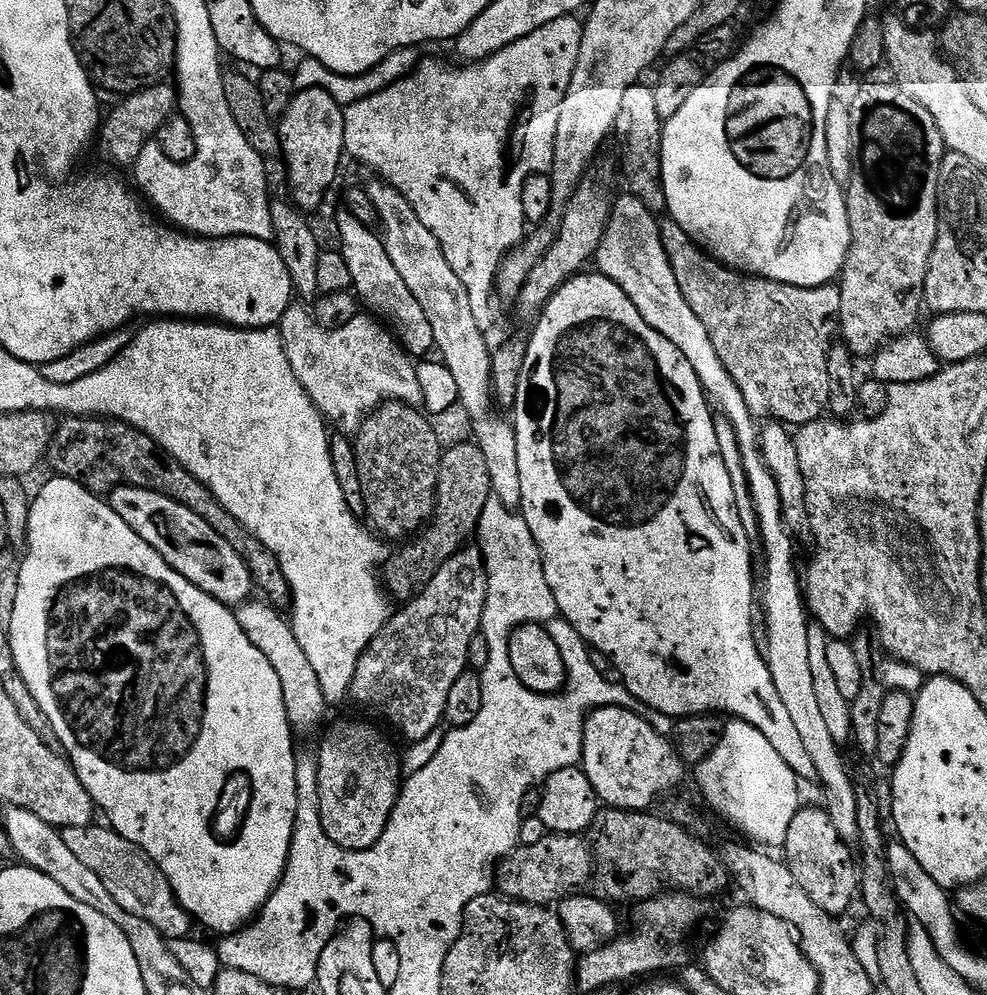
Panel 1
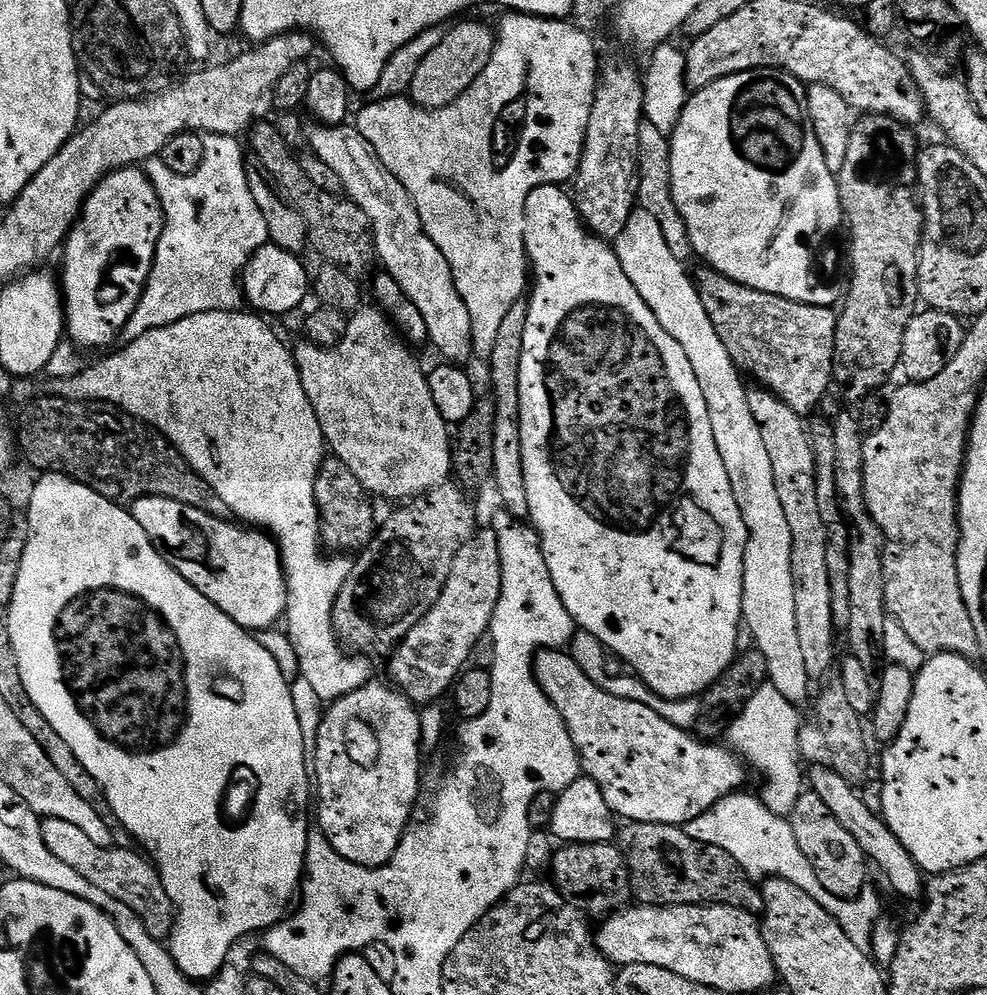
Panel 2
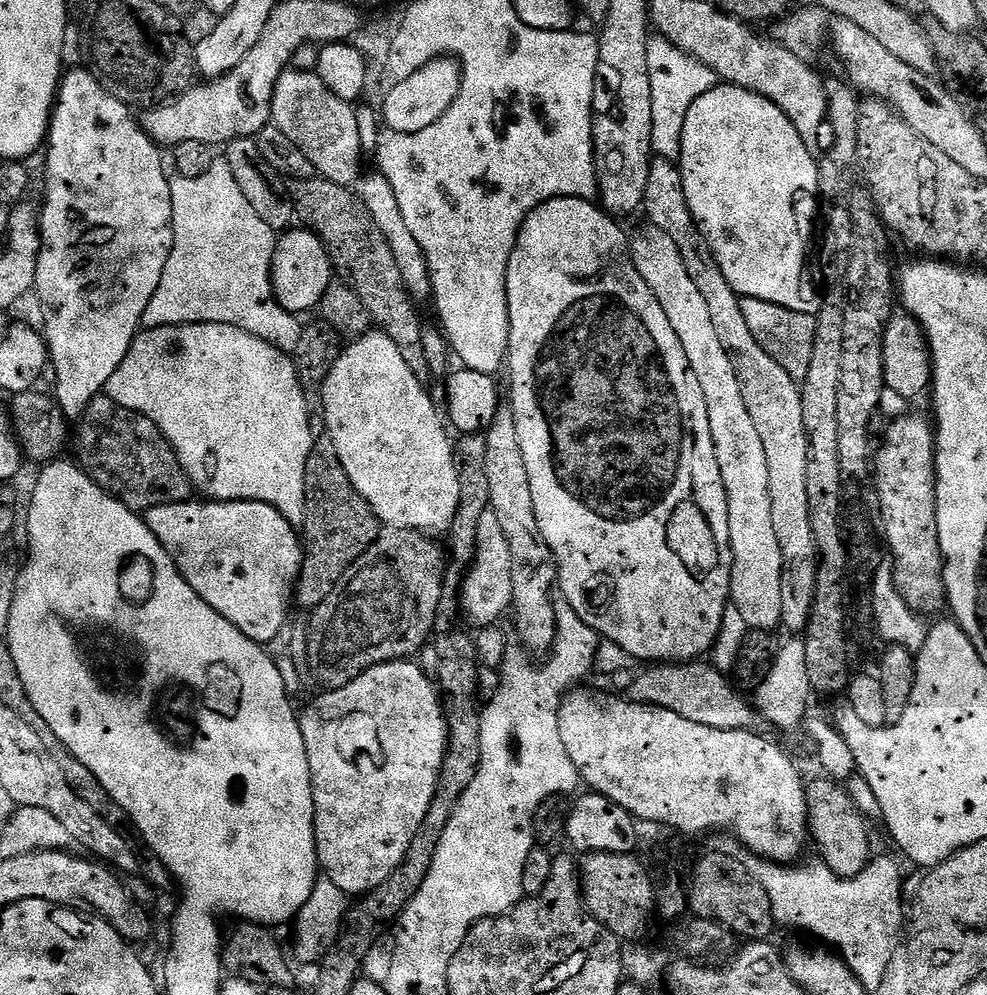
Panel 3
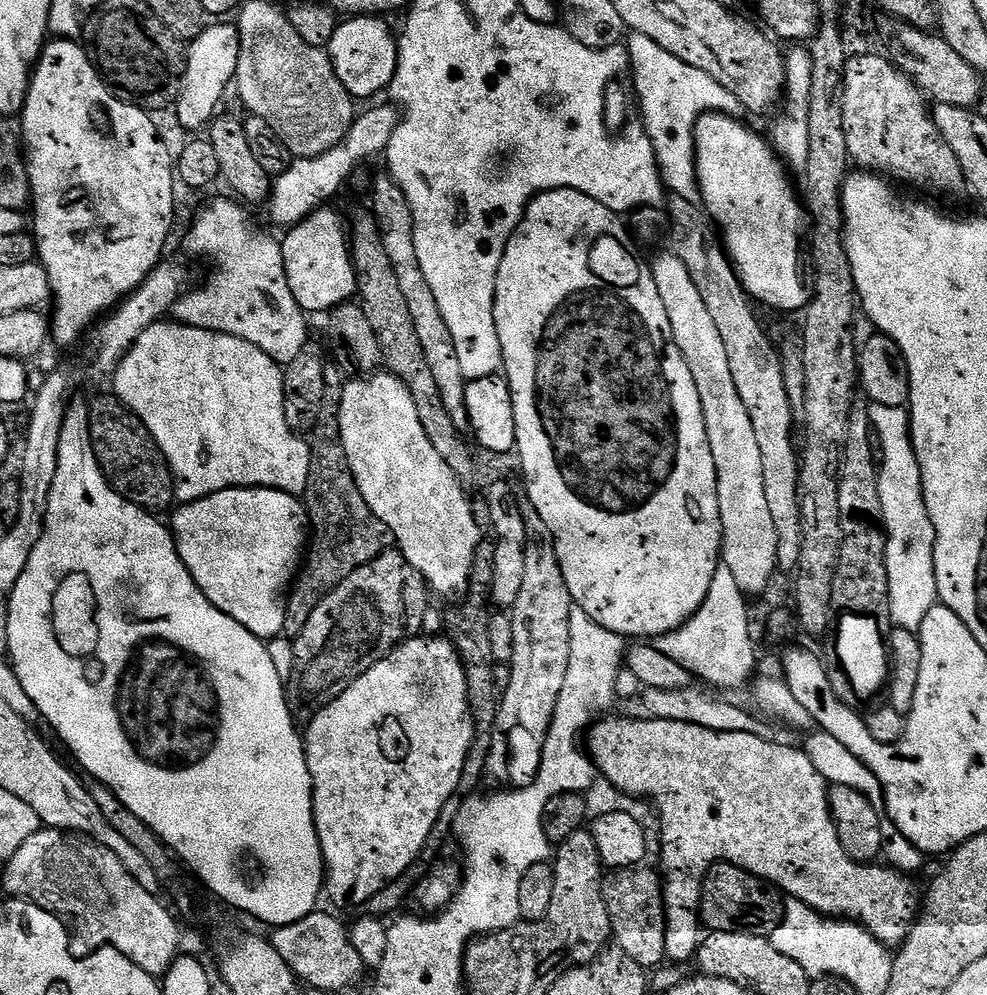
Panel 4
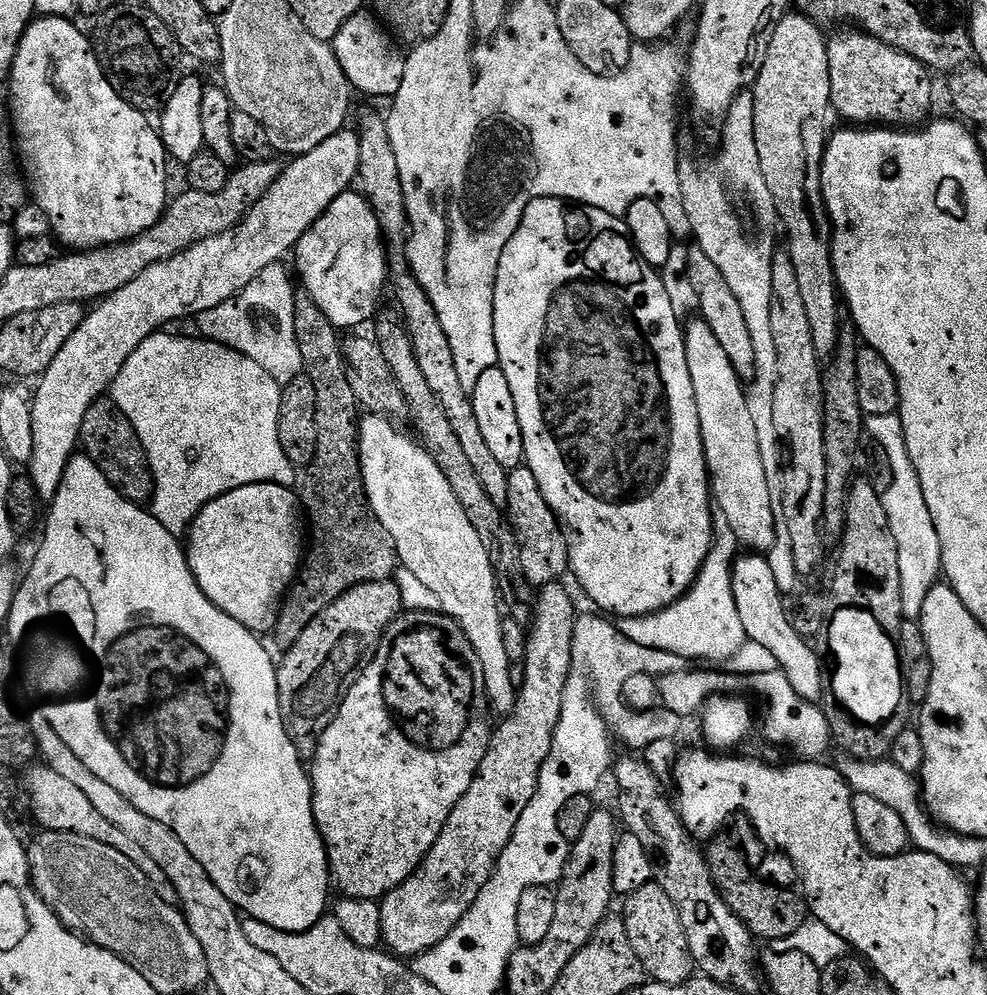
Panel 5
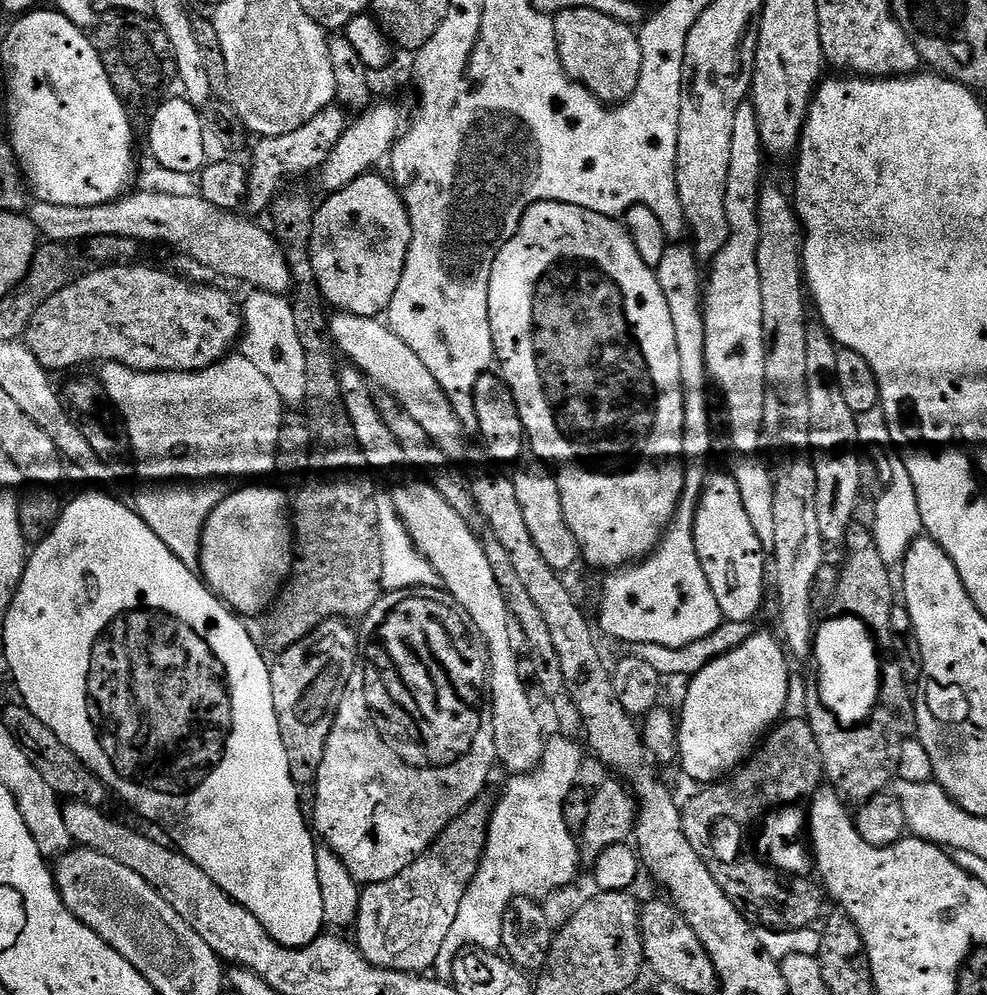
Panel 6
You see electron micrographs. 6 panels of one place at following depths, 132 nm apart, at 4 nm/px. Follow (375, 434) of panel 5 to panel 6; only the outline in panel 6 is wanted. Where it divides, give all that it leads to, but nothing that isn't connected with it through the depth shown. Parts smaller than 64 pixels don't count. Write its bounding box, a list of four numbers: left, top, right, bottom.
[394,483,546,774]

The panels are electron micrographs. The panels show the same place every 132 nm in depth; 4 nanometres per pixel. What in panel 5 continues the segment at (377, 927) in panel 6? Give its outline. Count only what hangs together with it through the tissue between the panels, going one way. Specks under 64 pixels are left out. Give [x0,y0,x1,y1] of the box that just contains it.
[379,583,578,958]

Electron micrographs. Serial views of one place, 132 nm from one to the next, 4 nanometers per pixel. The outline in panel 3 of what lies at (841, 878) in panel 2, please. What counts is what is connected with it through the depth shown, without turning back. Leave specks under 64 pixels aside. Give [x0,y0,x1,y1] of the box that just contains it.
[806,778,874,879]

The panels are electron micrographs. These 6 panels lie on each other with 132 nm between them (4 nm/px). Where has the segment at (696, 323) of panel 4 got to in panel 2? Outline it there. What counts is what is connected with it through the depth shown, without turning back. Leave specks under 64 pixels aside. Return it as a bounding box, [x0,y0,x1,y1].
[614,206,814,705]

